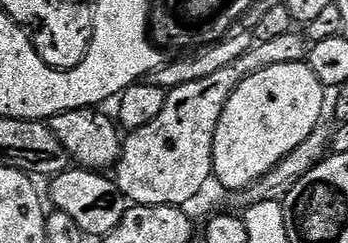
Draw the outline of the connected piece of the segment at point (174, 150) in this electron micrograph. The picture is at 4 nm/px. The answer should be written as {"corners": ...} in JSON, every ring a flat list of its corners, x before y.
{"corners":[[294,29,283,33,280,37,275,37,271,41,263,41,262,43,254,42,253,47,246,49,242,55,237,55,233,60,228,63,228,61,222,62,219,69,215,69,215,73,211,73,208,77,199,77,199,81,187,81,183,85,172,88,166,94,165,104,163,105,163,110,159,113,159,117,155,117,155,121,149,122,147,125,143,125,139,129,128,132,124,136,121,145,121,158,117,160,115,164,115,178,119,189,123,189,123,193,129,198,130,204,136,205,138,207,150,207,151,205,171,205,172,207,180,207,182,205,189,205,189,202,208,185,209,179,214,178,213,174,213,146,215,145,215,129,219,125,219,117,223,117,223,109,227,105,227,101,231,97,231,93,235,93,235,89,239,89,239,85,247,77,251,77,255,73,259,73,259,69,271,69,271,65,291,65,292,63,303,63,308,60,309,48,311,46,308,38,304,34,299,33,300,30]]}

